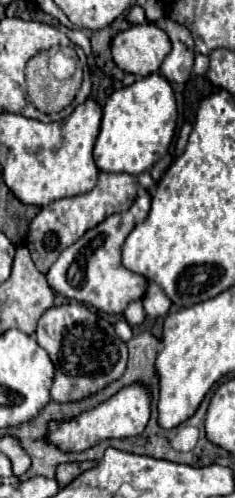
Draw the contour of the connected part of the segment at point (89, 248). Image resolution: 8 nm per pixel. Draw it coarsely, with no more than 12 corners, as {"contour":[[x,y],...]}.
{"contour":[[152,197],[64,249],[46,275],[56,293],[118,315],[150,281],[122,245]]}

